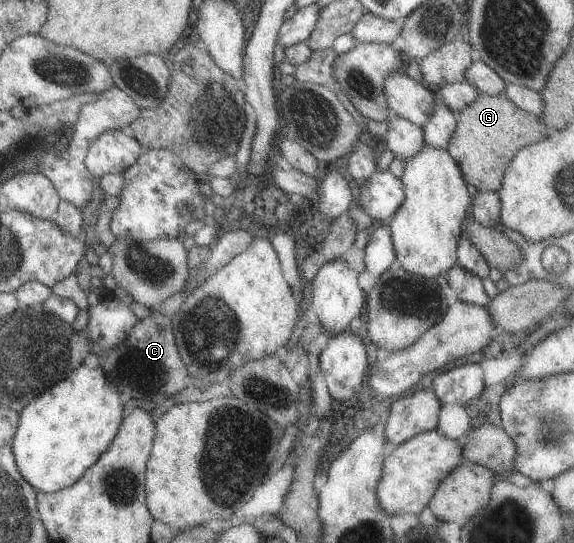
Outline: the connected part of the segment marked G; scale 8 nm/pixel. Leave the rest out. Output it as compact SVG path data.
M503 93L494 96L479 94L455 116L454 132L445 150L457 164L464 182L472 191L496 192L515 152L541 141L553 131L538 116L515 107Z

